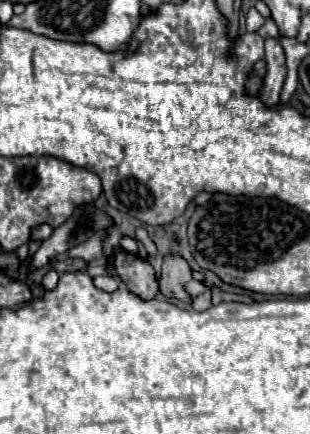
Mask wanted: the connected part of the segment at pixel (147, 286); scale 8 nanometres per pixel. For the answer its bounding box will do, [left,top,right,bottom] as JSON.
[112,251,158,299]

